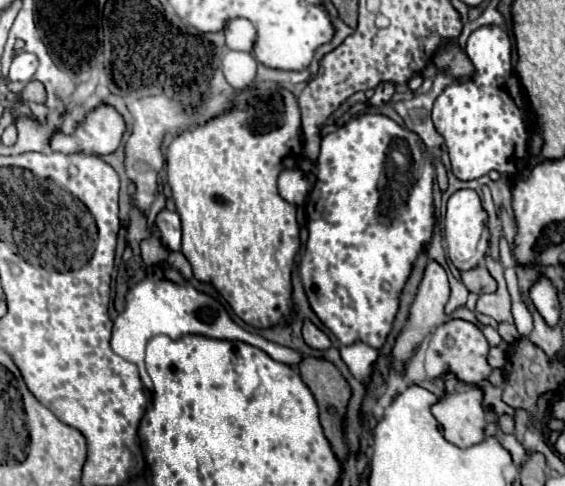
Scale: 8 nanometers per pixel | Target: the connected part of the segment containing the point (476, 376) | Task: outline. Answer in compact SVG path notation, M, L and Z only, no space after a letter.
M449 319L447 323L439 325L431 337L425 355L425 371L431 379L439 379L445 371L455 371L461 381L481 383L493 371L493 367L487 361L487 351L489 351L489 343L477 325L461 319Z

